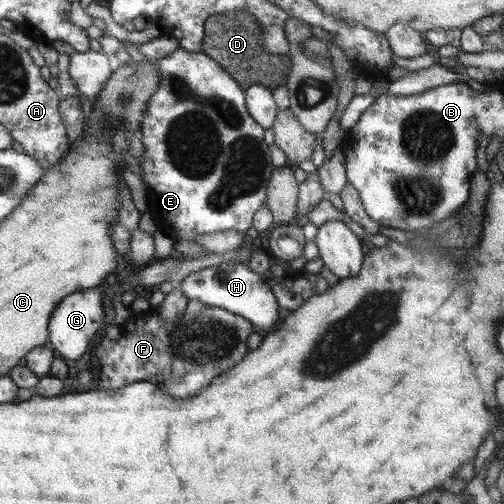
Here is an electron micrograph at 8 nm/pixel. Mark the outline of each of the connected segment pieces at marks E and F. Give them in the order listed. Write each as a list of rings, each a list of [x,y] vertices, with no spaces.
[[[179,47],[174,52],[170,52],[166,58],[156,61],[154,67],[157,69],[160,84],[158,84],[155,95],[152,96],[145,108],[145,115],[139,131],[142,132],[142,146],[144,146],[142,160],[140,160],[141,180],[146,187],[149,198],[148,211],[156,220],[157,228],[163,230],[168,238],[188,240],[190,243],[199,234],[211,234],[218,231],[240,231],[245,233],[252,226],[252,217],[266,200],[266,186],[268,186],[273,173],[272,170],[274,170],[272,160],[270,160],[270,152],[268,152],[268,144],[264,142],[263,125],[260,125],[247,111],[246,90],[238,84],[219,62],[208,57],[206,53],[186,52],[186,50],[182,50],[182,47]]]
[[[189,300],[186,310],[173,321],[163,321],[155,308],[144,306],[141,311],[132,308],[131,319],[122,325],[123,333],[120,340],[105,336],[97,345],[97,357],[100,360],[101,374],[97,381],[98,389],[110,390],[124,388],[133,382],[148,381],[162,385],[171,398],[190,398],[206,388],[212,379],[231,370],[249,353],[249,339],[254,333],[255,325],[243,316],[228,312],[216,306],[206,306],[195,300]]]

